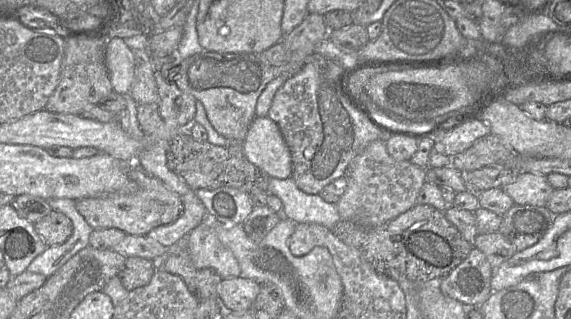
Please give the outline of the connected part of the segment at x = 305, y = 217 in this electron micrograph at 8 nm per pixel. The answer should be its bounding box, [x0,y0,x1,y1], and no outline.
[268,177,341,230]

